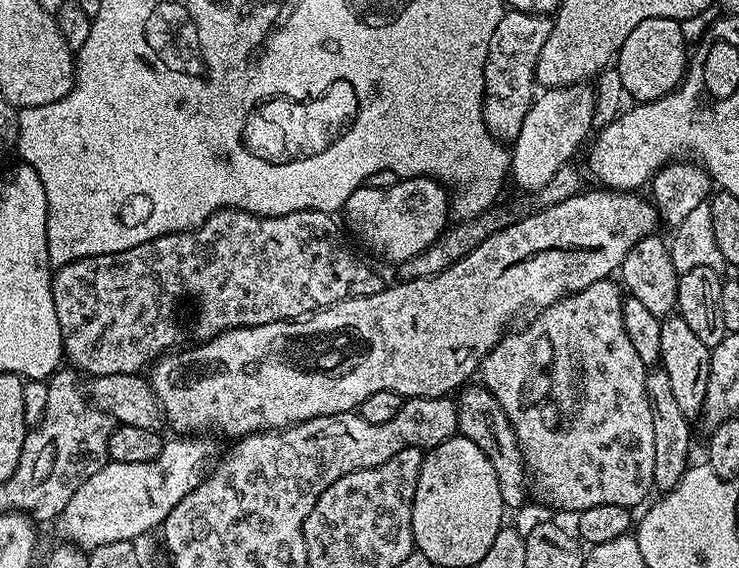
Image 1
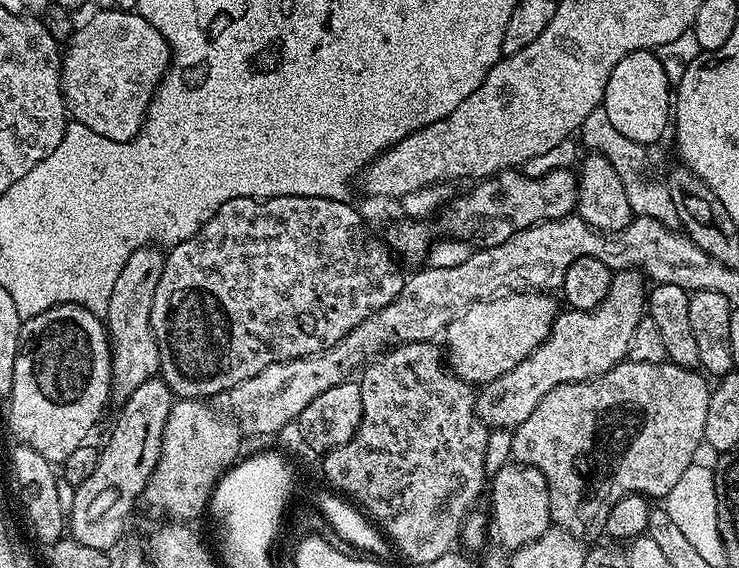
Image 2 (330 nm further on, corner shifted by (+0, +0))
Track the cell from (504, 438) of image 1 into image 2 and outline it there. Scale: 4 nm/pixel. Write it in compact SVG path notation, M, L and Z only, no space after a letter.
M625 359L610 370L606 370L606 374L596 376L592 380L578 380L575 384L554 386L554 390L550 390L550 394L546 394L542 398L542 402L538 402L538 406L534 406L534 414L530 414L530 418L526 418L526 422L522 422L512 432L512 460L517 464L534 466L546 478L550 490L550 514L553 525L557 528L565 528L578 541L589 542L588 540L596 540L599 536L605 535L606 514L610 514L610 510L614 507L614 502L618 502L618 498L629 496L632 492L639 492L640 495L649 498L668 496L670 490L674 490L678 478L682 478L686 466L690 466L697 459L696 451L704 444L706 406L710 391L710 384L707 382L709 383L694 368L683 368L671 362L651 364L645 360Z

